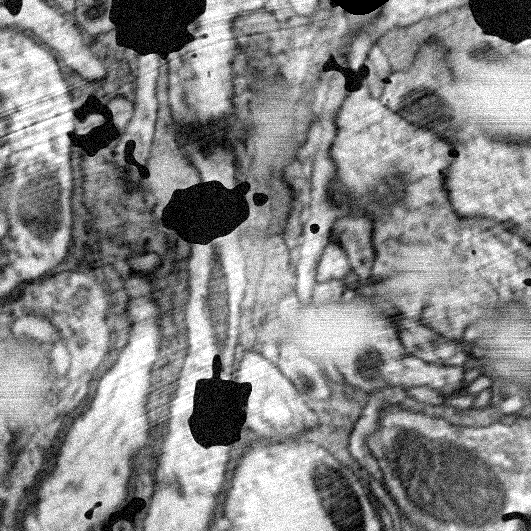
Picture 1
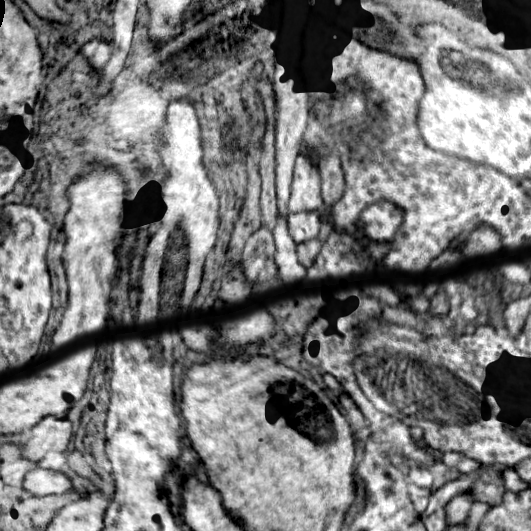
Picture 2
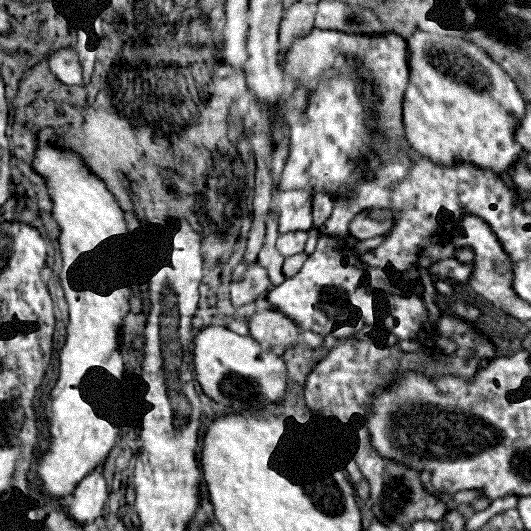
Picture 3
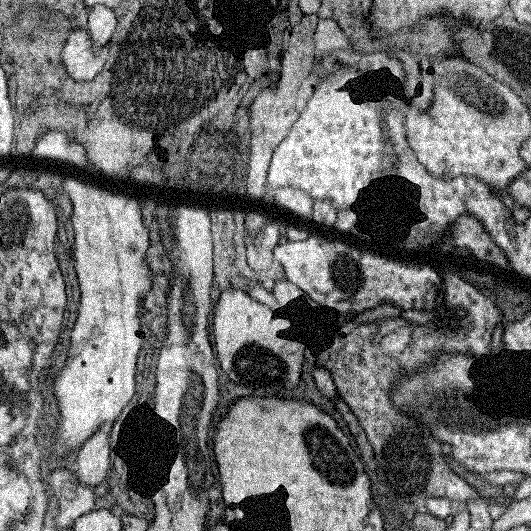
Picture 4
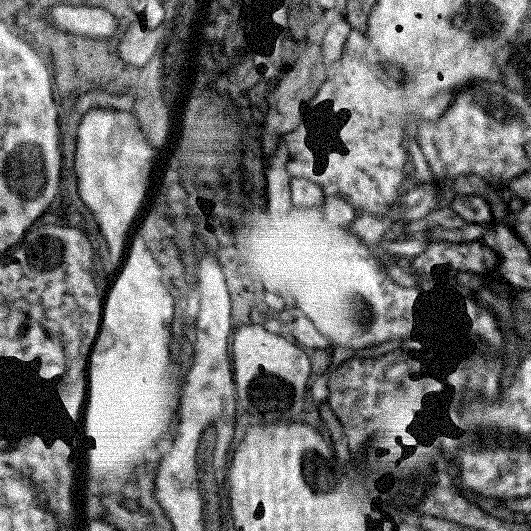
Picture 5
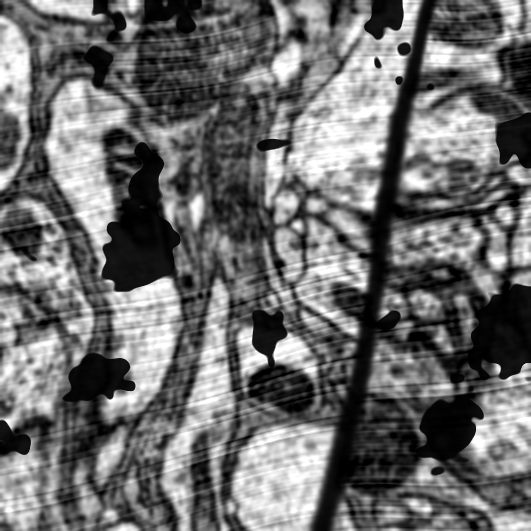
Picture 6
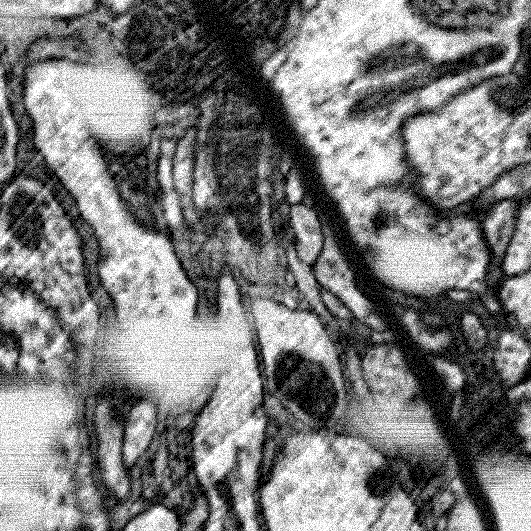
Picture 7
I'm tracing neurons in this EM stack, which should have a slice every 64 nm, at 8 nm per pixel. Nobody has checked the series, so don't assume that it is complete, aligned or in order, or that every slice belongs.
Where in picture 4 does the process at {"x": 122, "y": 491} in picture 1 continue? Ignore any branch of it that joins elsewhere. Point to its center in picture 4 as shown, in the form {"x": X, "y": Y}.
{"x": 110, "y": 248}

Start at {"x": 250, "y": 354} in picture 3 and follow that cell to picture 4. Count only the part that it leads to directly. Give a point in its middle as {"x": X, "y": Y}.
{"x": 255, "y": 348}

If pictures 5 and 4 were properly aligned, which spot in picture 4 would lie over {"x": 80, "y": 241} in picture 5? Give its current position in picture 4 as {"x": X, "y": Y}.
{"x": 44, "y": 199}

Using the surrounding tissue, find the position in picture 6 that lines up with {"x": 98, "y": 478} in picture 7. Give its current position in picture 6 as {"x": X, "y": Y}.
{"x": 74, "y": 477}

